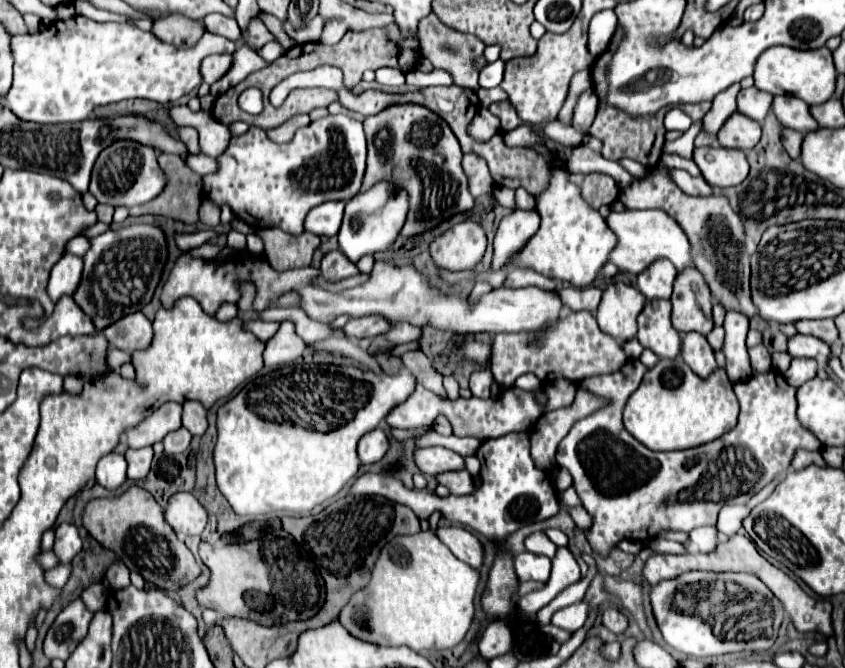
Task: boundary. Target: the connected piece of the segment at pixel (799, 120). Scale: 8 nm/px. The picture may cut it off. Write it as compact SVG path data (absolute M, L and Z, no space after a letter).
M790 94L774 96L772 100L772 112L780 120L782 126L794 128L798 132L812 132L818 128L816 120L812 118L808 106L800 98L792 98Z

